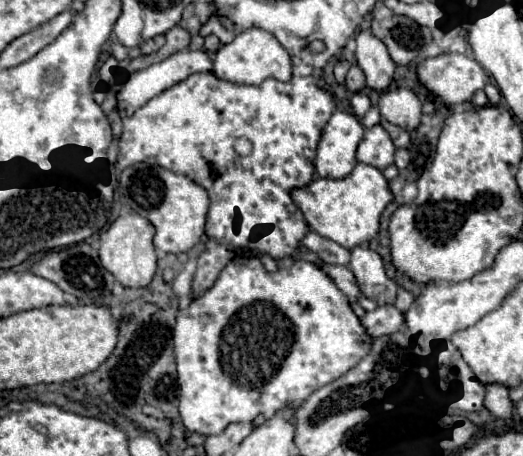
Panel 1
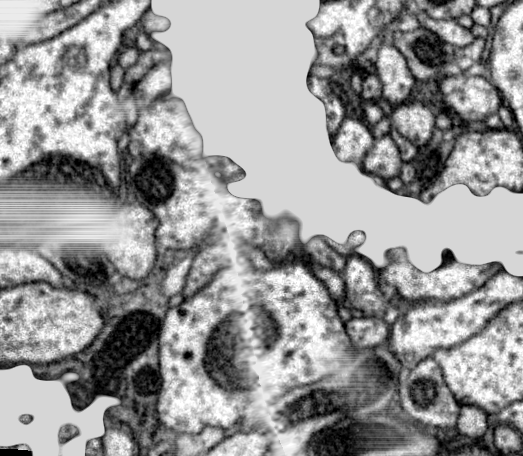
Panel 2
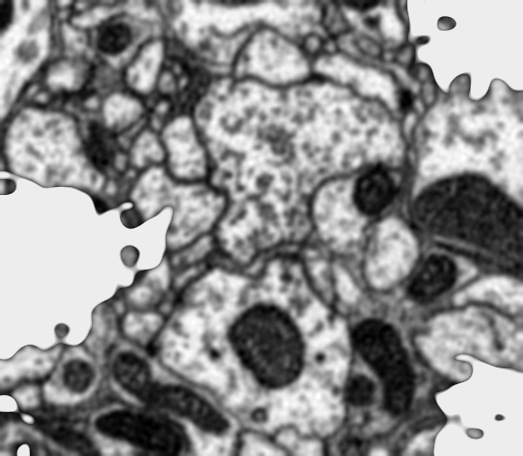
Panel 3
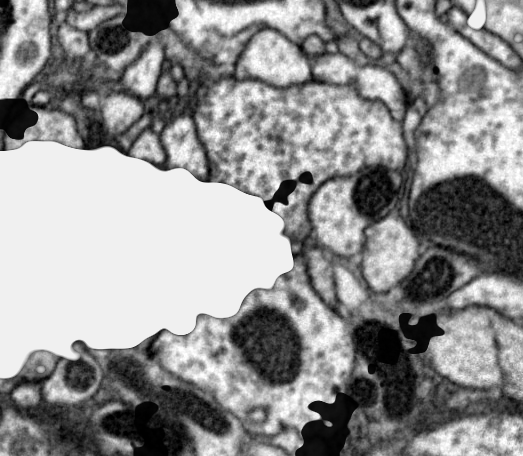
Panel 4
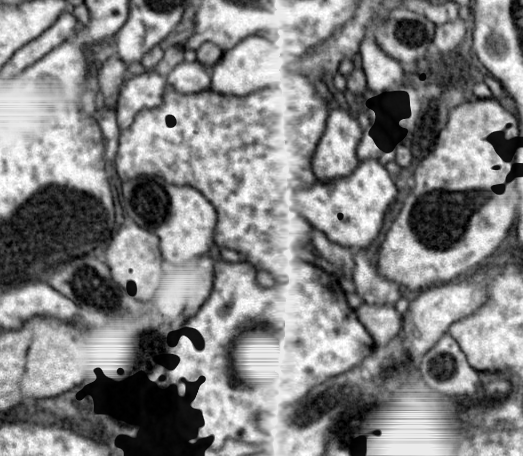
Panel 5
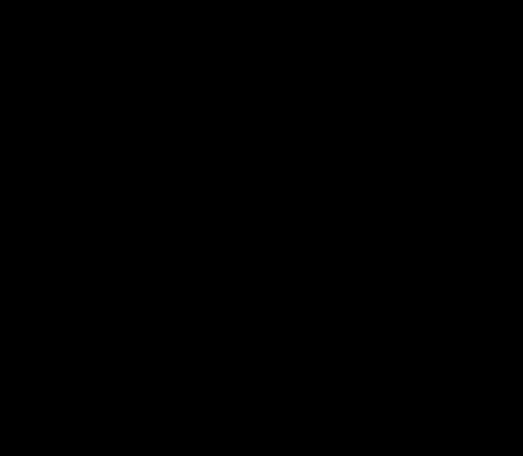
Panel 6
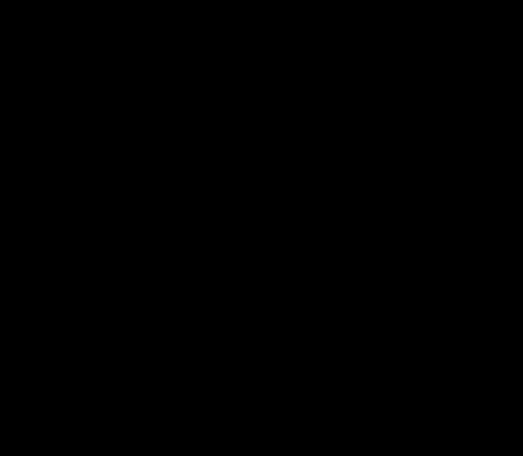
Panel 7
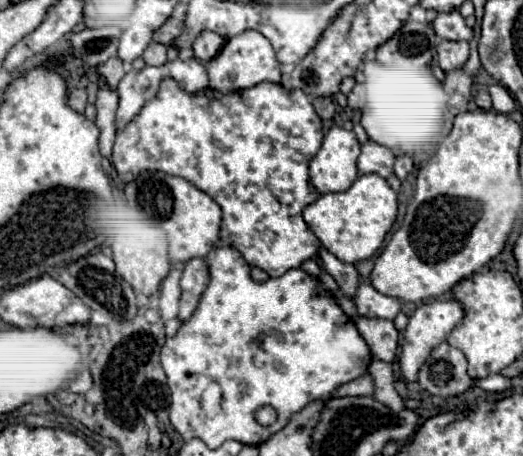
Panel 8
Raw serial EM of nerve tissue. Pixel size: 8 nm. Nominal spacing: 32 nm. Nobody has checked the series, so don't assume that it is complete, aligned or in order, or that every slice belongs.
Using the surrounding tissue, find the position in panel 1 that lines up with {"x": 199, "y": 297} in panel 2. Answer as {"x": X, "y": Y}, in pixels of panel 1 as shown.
{"x": 206, "y": 299}

